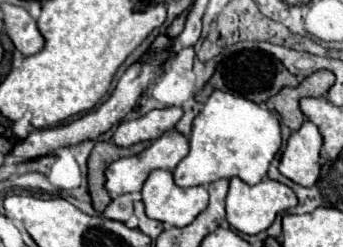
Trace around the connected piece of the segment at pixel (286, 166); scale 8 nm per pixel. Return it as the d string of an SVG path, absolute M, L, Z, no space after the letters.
M305 121L301 129L289 137L287 149L279 163L279 171L293 183L299 183L303 187L313 187L321 171L319 165L321 145L323 137L319 129L311 121Z

